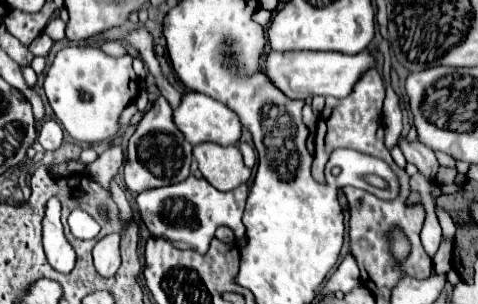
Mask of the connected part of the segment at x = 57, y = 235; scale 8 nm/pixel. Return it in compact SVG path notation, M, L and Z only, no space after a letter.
M52 198L42 218L42 244L50 266L58 272L70 272L74 268L74 248L66 240L60 222L60 202Z

